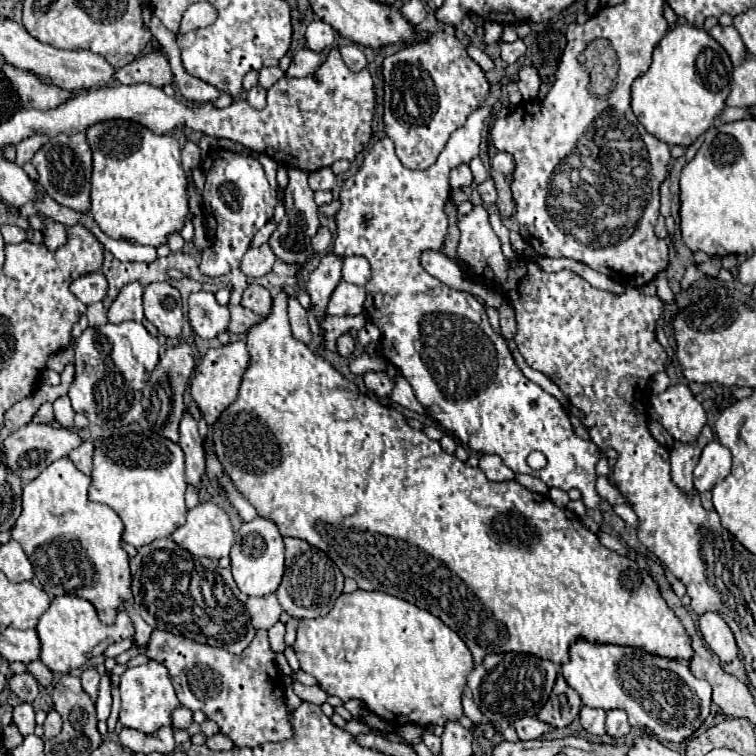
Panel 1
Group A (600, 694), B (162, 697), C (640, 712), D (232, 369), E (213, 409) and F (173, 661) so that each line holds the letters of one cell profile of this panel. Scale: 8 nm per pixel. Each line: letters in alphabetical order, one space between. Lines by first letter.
A C
B
D E
F

